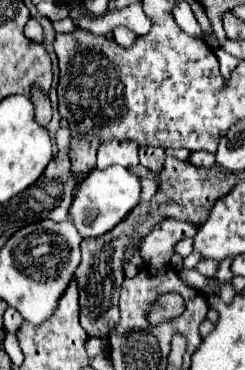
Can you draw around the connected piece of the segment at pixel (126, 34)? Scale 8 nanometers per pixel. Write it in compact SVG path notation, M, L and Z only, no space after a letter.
M119 27L119 29L115 29L113 37L115 37L115 41L117 41L119 45L131 45L131 43L137 39L137 35L135 35L133 31L125 29L125 27Z

